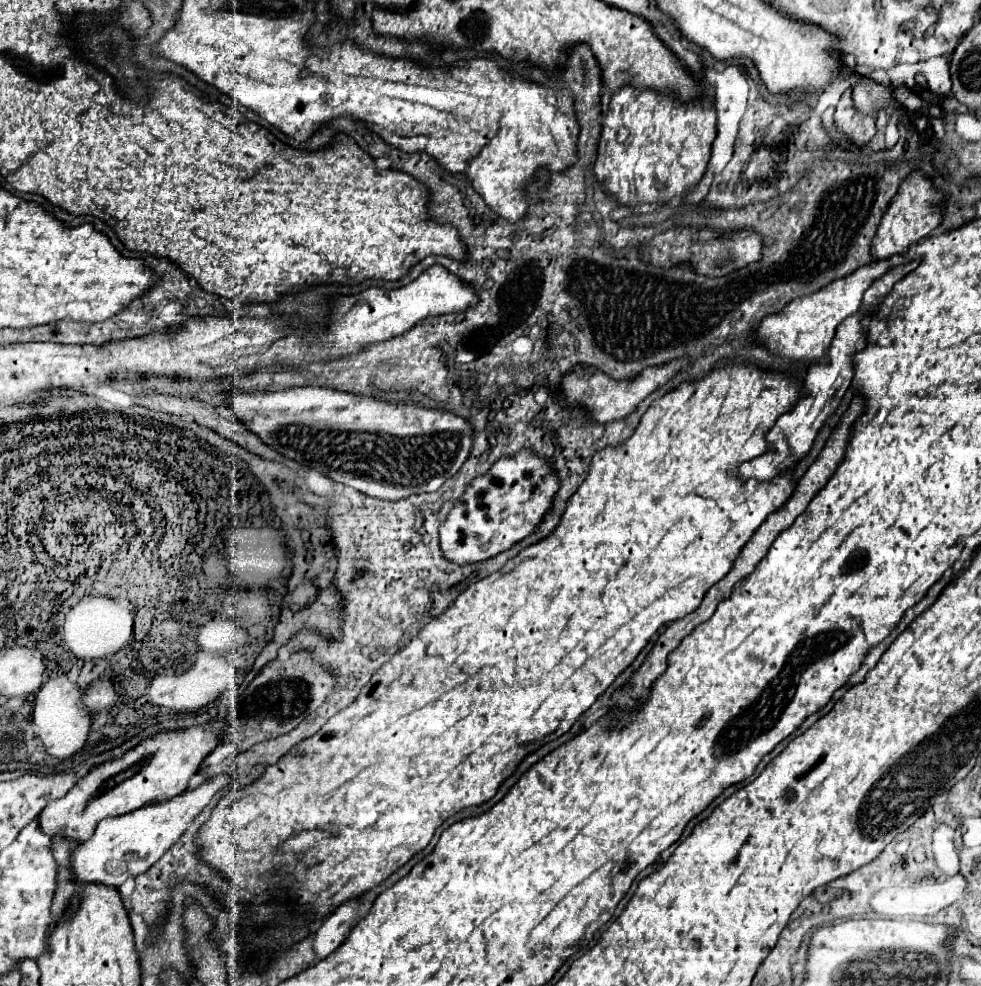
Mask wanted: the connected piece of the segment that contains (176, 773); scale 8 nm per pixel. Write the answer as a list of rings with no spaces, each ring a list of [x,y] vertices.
[[[218,720],[206,726],[184,728],[180,732],[164,732],[144,740],[130,750],[128,756],[92,768],[64,798],[46,804],[38,816],[40,830],[50,838],[64,836],[72,842],[86,842],[94,834],[100,820],[134,812],[154,800],[166,802],[178,796],[188,788],[188,780],[198,772],[202,760],[216,748],[224,728],[226,722]]]

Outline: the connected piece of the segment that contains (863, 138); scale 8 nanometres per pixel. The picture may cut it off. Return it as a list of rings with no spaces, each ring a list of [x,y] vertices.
[[[846,90],[836,106],[834,114],[836,128],[842,130],[848,138],[852,138],[858,146],[866,144],[876,134],[876,118],[866,116],[854,108],[852,90]]]

